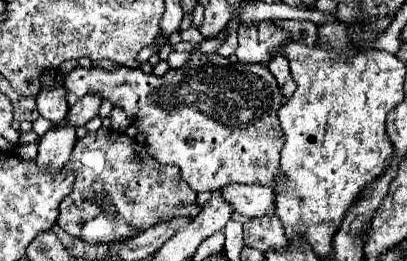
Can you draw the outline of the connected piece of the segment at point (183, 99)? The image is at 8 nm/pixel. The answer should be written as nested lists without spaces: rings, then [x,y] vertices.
[[[191,53],[189,61],[181,67],[181,69],[171,69],[167,71],[163,77],[151,75],[151,73],[143,73],[141,69],[129,69],[129,67],[115,67],[115,69],[99,69],[99,67],[89,67],[89,69],[73,69],[69,75],[65,75],[61,79],[65,91],[67,91],[67,103],[75,105],[75,101],[79,101],[85,95],[99,95],[103,101],[109,101],[113,107],[121,107],[129,119],[131,125],[135,125],[137,131],[147,135],[147,151],[153,159],[157,159],[161,165],[177,165],[181,169],[181,179],[197,193],[201,191],[217,191],[223,189],[229,183],[259,183],[259,185],[273,185],[275,187],[275,173],[279,171],[279,149],[283,145],[283,137],[281,137],[281,127],[279,127],[279,117],[277,111],[281,107],[281,89],[275,81],[275,77],[271,75],[271,71],[265,65],[259,63],[239,63],[235,59],[227,59],[221,57],[217,53]]]

